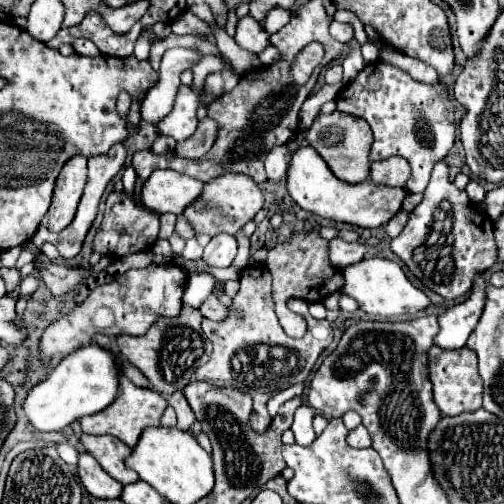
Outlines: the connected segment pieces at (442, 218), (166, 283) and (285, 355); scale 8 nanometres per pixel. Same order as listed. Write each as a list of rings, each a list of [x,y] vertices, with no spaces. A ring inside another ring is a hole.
[[[441,159],[431,173],[423,201],[413,209],[407,227],[391,241],[391,251],[403,259],[411,273],[431,291],[445,299],[457,299],[471,291],[477,273],[491,269],[497,261],[497,245],[493,225],[469,201],[465,191],[459,191],[449,181],[449,163]]]
[[[171,261],[163,265],[149,265],[145,269],[131,269],[115,281],[95,287],[83,301],[83,305],[75,307],[69,315],[63,315],[45,329],[41,339],[43,361],[59,361],[61,357],[69,355],[69,351],[87,345],[95,333],[109,337],[143,335],[157,319],[179,317],[185,283],[187,271],[179,263]],[[107,322],[111,322],[111,325]]]
[[[261,265],[243,269],[241,289],[235,295],[233,303],[235,305],[227,321],[215,323],[211,319],[203,319],[201,327],[207,339],[211,339],[213,343],[213,353],[211,359],[203,367],[199,367],[195,375],[197,381],[207,381],[215,387],[233,387],[251,395],[253,399],[251,425],[255,427],[255,431],[265,431],[271,423],[271,415],[267,413],[267,401],[275,393],[291,385],[307,381],[309,373],[315,367],[315,361],[333,341],[333,329],[329,321],[319,321],[311,317],[309,305],[303,303],[303,299],[289,299],[287,307],[307,321],[305,337],[291,339],[283,331],[275,315],[275,303],[271,297],[271,273]],[[239,309],[243,311],[243,317],[239,317],[237,313]]]

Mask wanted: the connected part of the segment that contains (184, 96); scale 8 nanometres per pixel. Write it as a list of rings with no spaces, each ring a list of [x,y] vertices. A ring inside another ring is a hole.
[[[181,85],[173,111],[157,127],[159,133],[169,135],[175,141],[189,139],[197,129],[197,107],[199,107],[197,93],[187,85]]]

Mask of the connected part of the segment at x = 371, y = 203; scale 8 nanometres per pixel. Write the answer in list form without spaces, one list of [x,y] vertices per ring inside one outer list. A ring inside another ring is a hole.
[[[309,145],[297,149],[291,155],[291,163],[289,163],[289,171],[287,171],[287,191],[289,191],[291,199],[309,213],[329,217],[335,221],[343,221],[349,225],[357,225],[357,227],[367,227],[367,229],[385,225],[401,209],[401,203],[407,195],[407,191],[401,187],[377,185],[371,181],[349,185],[349,183],[337,179],[331,173],[331,169],[327,167],[327,163]]]

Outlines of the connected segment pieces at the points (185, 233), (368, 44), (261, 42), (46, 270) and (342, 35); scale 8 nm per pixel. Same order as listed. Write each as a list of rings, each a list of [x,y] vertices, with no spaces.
[[[179,215],[179,217],[177,217],[175,231],[177,231],[183,239],[191,239],[191,237],[195,237],[195,229],[193,229],[193,225],[191,225],[183,215]]]
[[[365,41],[361,51],[363,51],[363,57],[365,57],[365,63],[373,63],[373,61],[379,59],[379,47],[373,41]]]
[[[249,15],[239,21],[235,41],[237,41],[239,47],[243,47],[243,49],[247,49],[251,53],[257,53],[257,55],[271,43],[269,33],[259,23],[255,23]]]
[[[47,263],[47,265],[41,265],[39,275],[41,275],[41,281],[49,287],[49,291],[59,297],[59,295],[65,295],[65,293],[73,291],[83,281],[87,271],[61,267],[57,263]]]
[[[333,21],[333,23],[331,23],[331,35],[333,35],[337,41],[341,41],[341,43],[349,43],[349,41],[353,39],[353,29],[351,29],[351,25]]]

